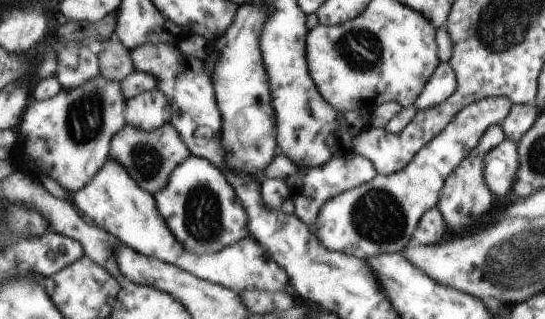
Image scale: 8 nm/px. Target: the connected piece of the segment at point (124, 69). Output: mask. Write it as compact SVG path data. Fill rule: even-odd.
M115 37L104 41L103 49L98 57L100 75L107 80L120 84L135 70L128 49Z

